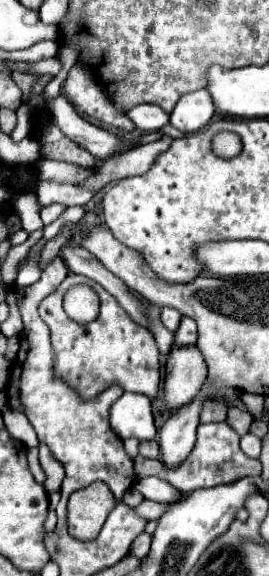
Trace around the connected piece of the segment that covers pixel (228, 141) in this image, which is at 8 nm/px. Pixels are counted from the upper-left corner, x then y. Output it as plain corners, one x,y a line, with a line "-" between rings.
219,133
213,141
213,151
219,157
235,157
241,149
241,141
235,133

